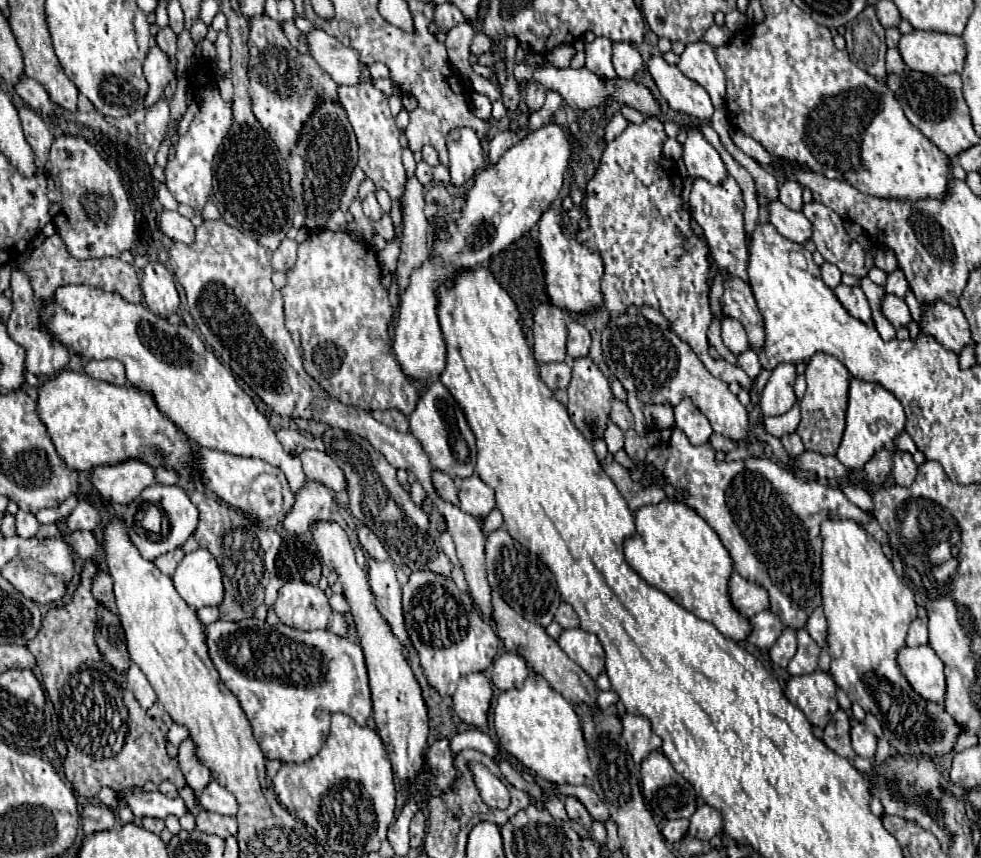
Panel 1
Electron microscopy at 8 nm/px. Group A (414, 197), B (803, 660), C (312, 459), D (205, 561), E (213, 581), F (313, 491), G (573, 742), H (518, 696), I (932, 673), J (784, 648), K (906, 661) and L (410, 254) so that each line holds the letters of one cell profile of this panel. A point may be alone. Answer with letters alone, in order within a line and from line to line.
A L
B
C
D E
F
G H
I K
J

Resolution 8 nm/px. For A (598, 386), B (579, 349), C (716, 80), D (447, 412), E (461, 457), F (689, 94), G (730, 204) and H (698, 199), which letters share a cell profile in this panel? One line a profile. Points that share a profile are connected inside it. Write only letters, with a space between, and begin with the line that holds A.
A
B
C
D E
F
G H

